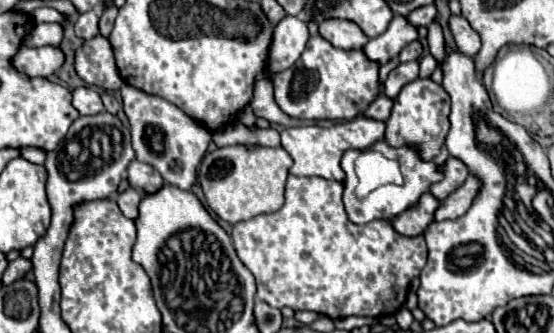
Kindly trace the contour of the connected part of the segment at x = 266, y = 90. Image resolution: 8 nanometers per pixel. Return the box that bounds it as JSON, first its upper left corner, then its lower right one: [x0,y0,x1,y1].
[250,80,302,126]

